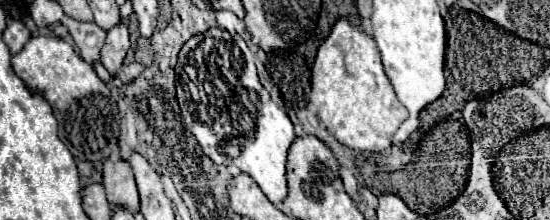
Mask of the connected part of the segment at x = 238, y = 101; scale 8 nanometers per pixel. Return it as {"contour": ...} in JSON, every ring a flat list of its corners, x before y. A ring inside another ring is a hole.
{"contour":[[211,28,185,42,177,62,177,102,185,128,197,138,201,150,223,166,237,166,249,174,263,194,275,204,287,198,285,162,289,146,295,142,293,122,269,98,257,78,255,58,241,36,231,36,223,28],[187,92,197,92,197,118,187,108]]}

